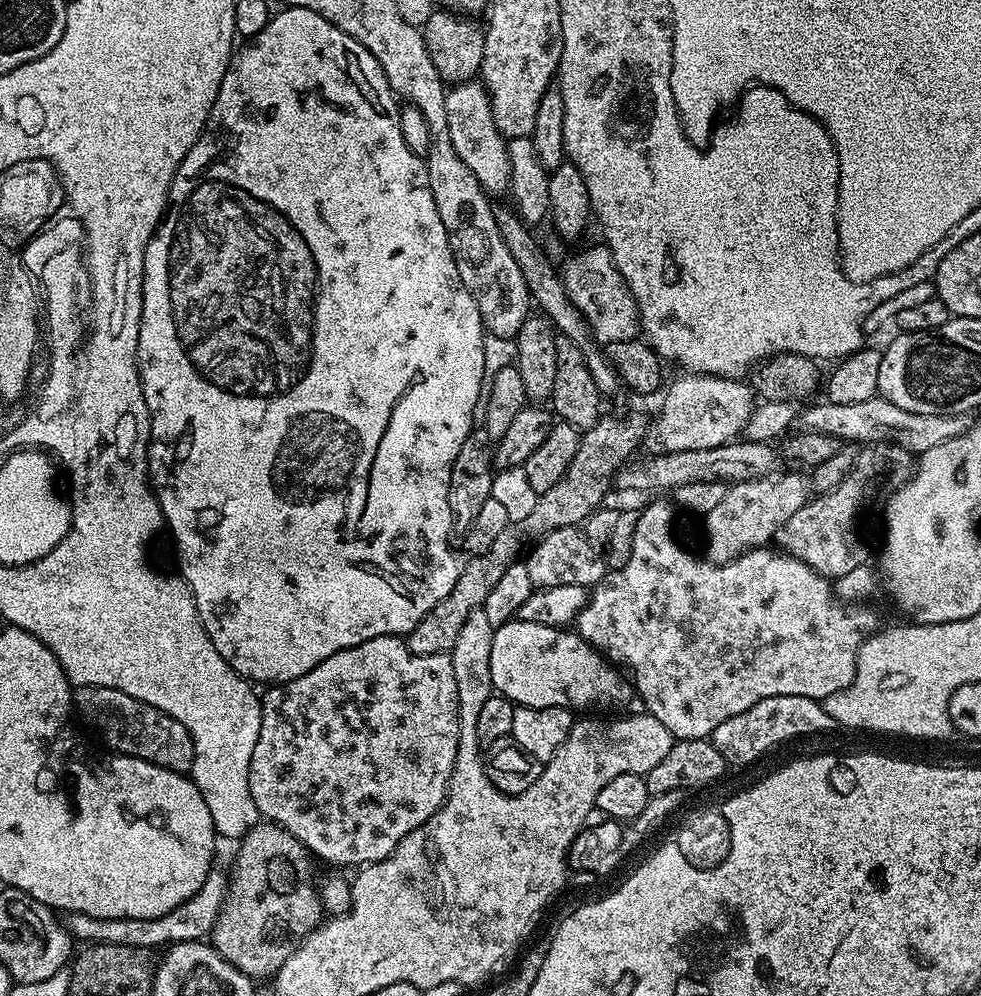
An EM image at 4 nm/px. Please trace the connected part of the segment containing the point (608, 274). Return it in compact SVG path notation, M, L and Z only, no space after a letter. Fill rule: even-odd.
M598 242L576 255L562 268L564 287L575 308L584 315L597 343L606 346L610 342L635 339L640 332L639 308L633 292L613 262L608 245Z

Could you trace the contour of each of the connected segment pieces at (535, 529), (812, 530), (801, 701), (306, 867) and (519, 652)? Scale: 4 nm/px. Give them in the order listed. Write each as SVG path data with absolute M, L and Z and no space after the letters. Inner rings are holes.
M608 415L598 421L593 428L587 429L581 435L578 454L574 454L574 462L570 462L566 474L558 478L556 485L537 495L530 518L515 521L509 528L502 530L502 534L498 534L498 539L492 543L490 550L477 556L469 555L468 561L463 561L458 582L454 582L454 590L450 590L448 597L438 602L434 610L427 612L422 622L418 622L418 626L407 635L406 643L411 652L449 653L459 631L462 630L462 622L466 622L466 618L470 618L474 610L483 608L486 597L490 595L490 590L494 590L498 578L506 574L510 565L517 563L519 556L516 555L519 554L524 539L527 536L539 538L554 530L583 525L585 523L583 520L603 502L608 487L614 484L614 477L620 469L637 455L636 447L638 449L641 447L645 431L645 421L640 421L636 416L630 417L629 420L619 420L616 416Z
M865 444L856 453L856 461L850 470L850 474L846 474L846 478L842 478L842 482L838 482L838 486L834 486L834 490L829 492L821 492L813 495L807 504L802 506L802 510L798 510L798 514L794 514L794 518L790 518L790 522L786 522L778 529L774 537L777 544L787 555L793 556L796 560L806 562L806 566L810 566L820 576L829 578L837 578L847 574L856 566L862 566L869 563L868 557L868 523L872 520L872 515L877 515L878 510L883 509L896 491L912 477L914 471L914 456L908 449L900 444Z
M790 694L762 698L762 702L754 702L750 710L734 714L734 718L726 718L726 722L722 722L722 726L712 732L710 739L718 754L722 754L722 758L729 765L752 764L763 752L770 751L783 740L792 740L795 736L812 736L815 732L824 732L832 727L830 714L826 714L821 701Z
M271 822L255 824L251 830L239 841L236 861L232 864L232 872L227 877L227 892L224 902L217 914L210 933L210 943L216 953L226 962L230 962L242 974L253 978L259 976L275 977L276 971L290 958L294 949L303 942L315 928L320 927L325 915L320 904L318 891L318 877L312 873L314 857L294 834L285 828Z
M521 620L515 621L515 628L516 636L498 634L490 646L490 678L499 695L521 708L597 708L600 714L644 712L631 683L575 631Z

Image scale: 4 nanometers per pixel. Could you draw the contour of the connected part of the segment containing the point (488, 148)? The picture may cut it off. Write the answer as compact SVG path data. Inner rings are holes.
M479 79L453 84L445 91L446 126L450 128L450 142L454 142L454 151L458 158L466 162L470 174L478 180L481 187L489 194L509 191L510 158L508 140L496 128L492 121L492 110L488 107L488 94Z

